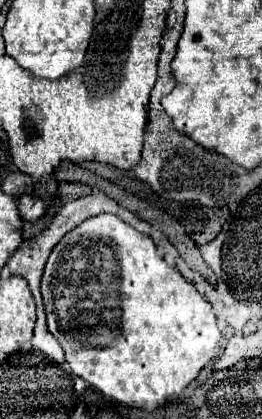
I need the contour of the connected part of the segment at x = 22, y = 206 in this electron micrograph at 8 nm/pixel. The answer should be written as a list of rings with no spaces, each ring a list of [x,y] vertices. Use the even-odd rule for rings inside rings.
[[[22,196],[18,200],[18,210],[20,210],[20,216],[28,222],[36,222],[44,216],[44,202],[36,196]]]

